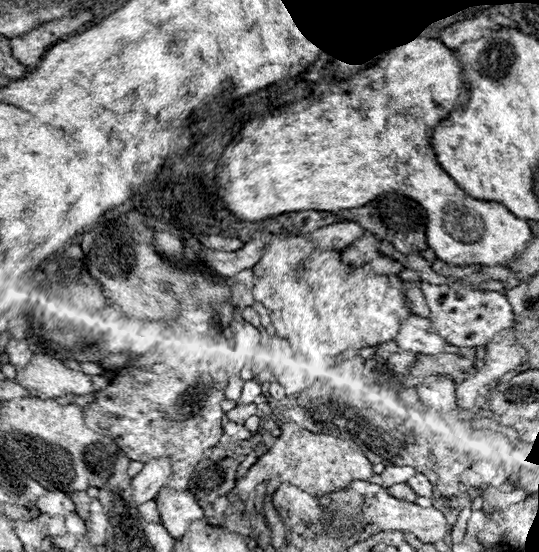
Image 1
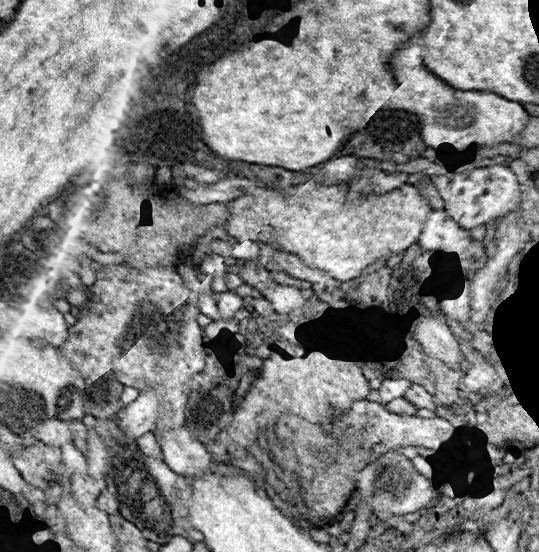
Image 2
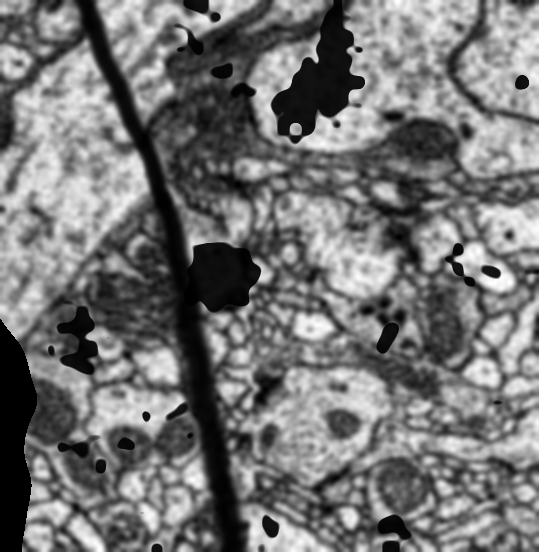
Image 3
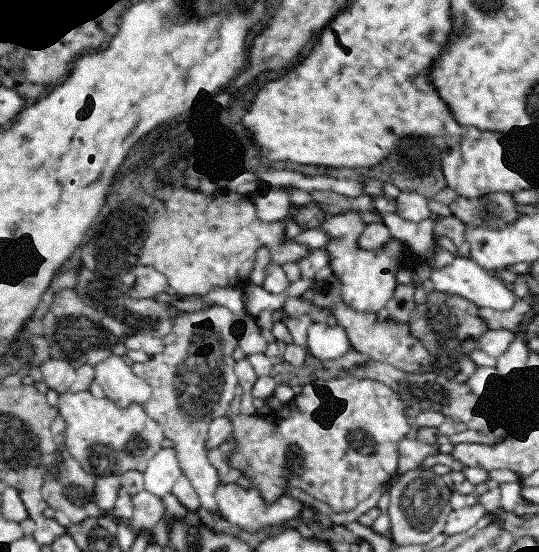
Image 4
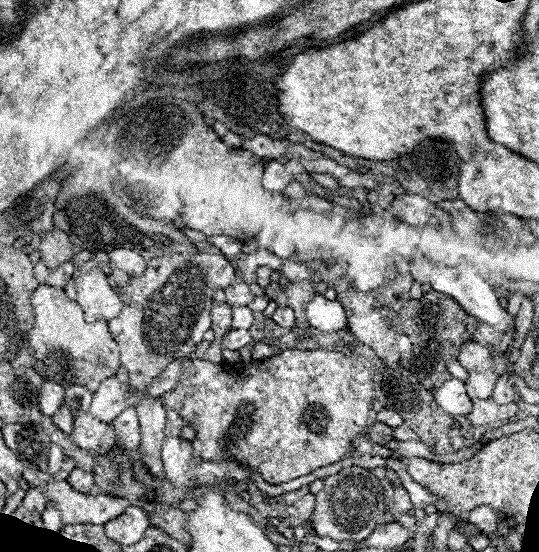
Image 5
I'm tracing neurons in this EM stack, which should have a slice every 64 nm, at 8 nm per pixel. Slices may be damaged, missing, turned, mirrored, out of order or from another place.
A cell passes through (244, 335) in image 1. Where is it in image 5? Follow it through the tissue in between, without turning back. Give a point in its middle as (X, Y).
(284, 246)

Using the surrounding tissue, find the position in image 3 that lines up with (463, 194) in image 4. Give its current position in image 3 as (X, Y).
(482, 176)

